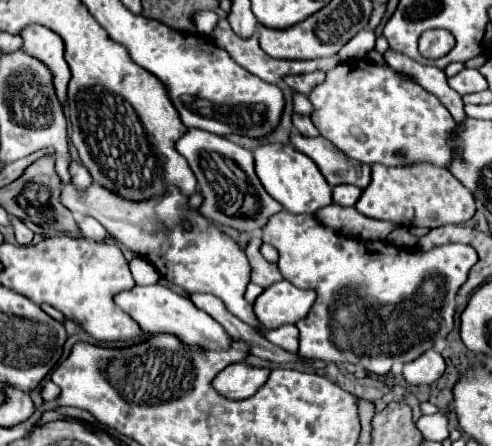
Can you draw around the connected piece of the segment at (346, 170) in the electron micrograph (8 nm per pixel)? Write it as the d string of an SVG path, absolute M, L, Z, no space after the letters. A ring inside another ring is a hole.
M291 134L291 142L299 152L309 156L329 182L329 186L337 184L353 184L361 190L371 182L371 166L361 164L349 156L345 156L337 146L333 146L327 138L305 138L301 134Z

